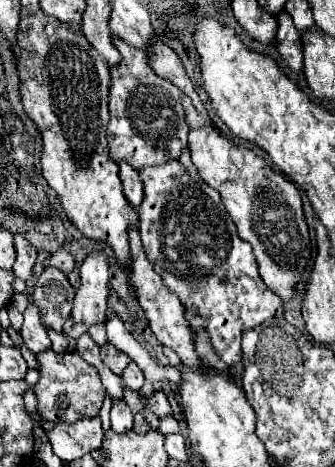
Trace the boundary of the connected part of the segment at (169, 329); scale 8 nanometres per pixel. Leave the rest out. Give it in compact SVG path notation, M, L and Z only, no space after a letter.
M130 225L128 237L130 237L130 255L132 255L132 261L130 261L130 281L132 281L132 285L136 289L138 303L140 303L140 307L144 309L144 313L148 317L148 325L150 325L152 333L158 337L158 341L162 345L174 349L178 353L178 357L182 359L182 363L186 363L190 369L204 367L202 359L198 357L198 353L194 349L194 339L192 339L188 321L184 319L184 305L180 303L178 295L174 295L170 289L166 289L162 285L162 279L154 271L154 265L146 259L146 253L142 251L142 243L140 243L140 231L138 231L136 225Z

